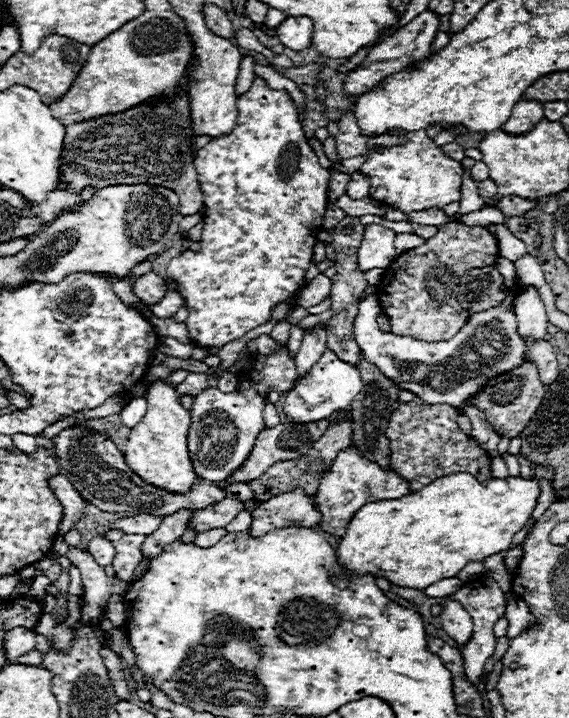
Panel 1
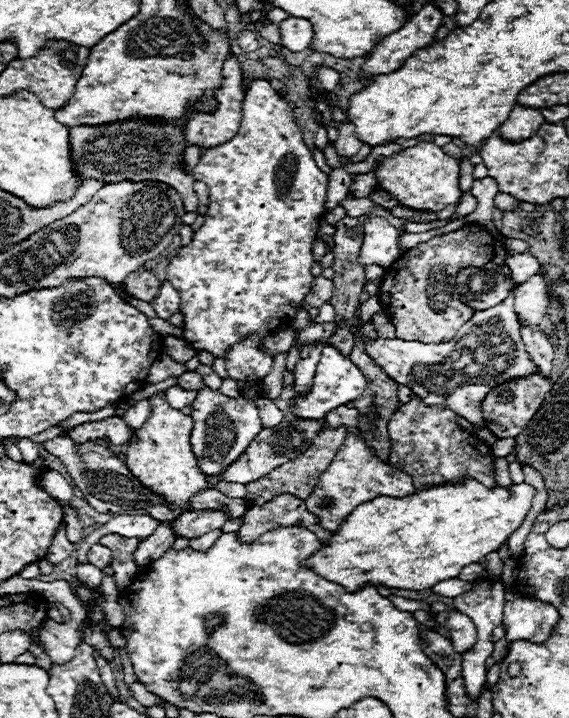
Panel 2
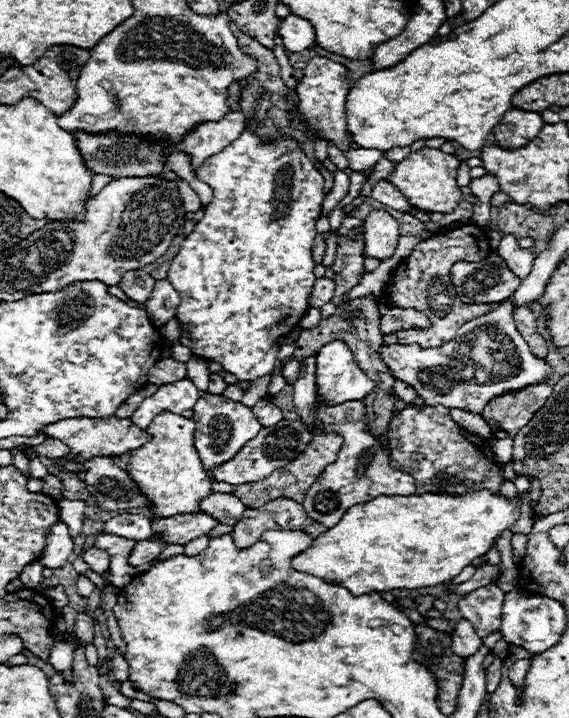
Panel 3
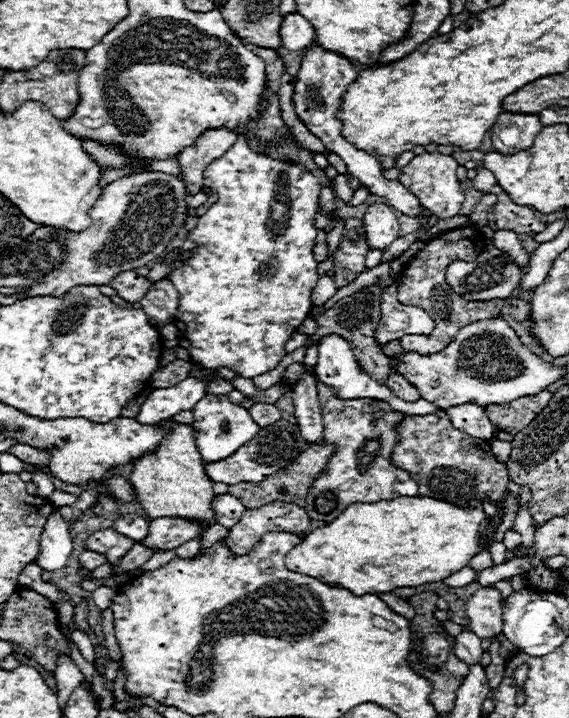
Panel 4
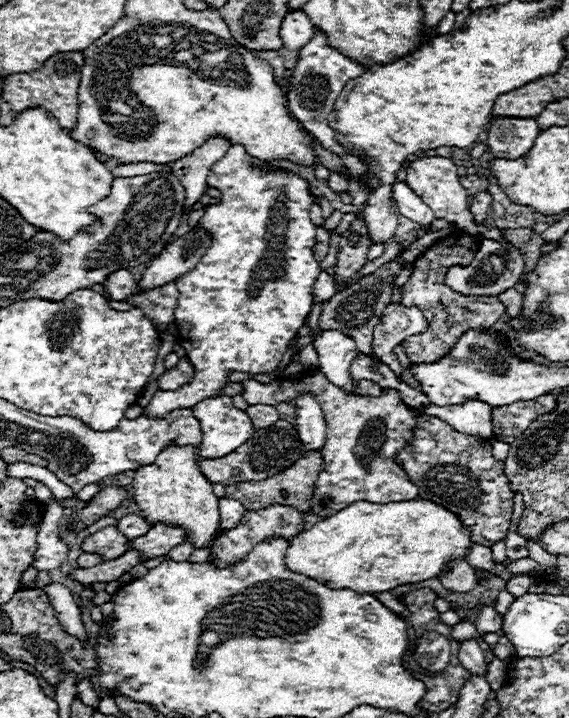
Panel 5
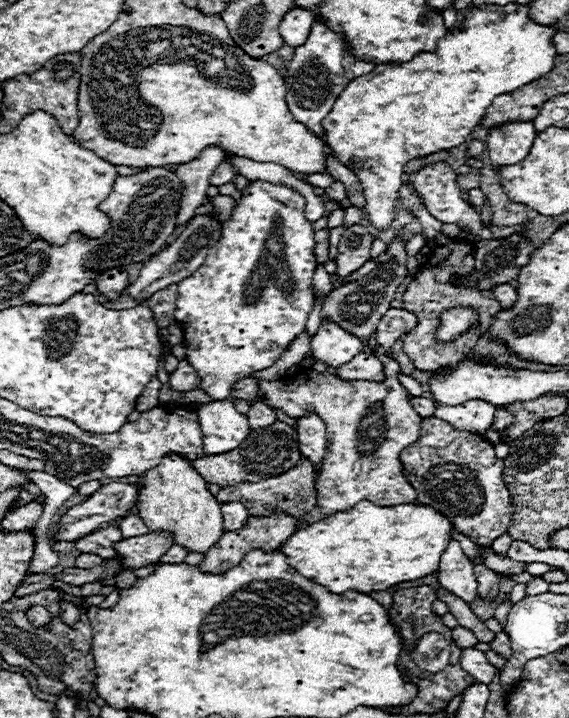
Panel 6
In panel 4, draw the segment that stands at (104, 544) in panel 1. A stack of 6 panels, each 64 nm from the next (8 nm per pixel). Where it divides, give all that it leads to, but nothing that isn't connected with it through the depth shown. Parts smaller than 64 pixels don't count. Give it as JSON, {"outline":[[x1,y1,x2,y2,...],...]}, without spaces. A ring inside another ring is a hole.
{"outline":[[84,550,82,554,80,554,80,558,78,558,78,562,84,566,84,568,88,568,88,570,92,570,92,568,98,568,98,566,102,566,102,564,106,564,108,560,104,558,104,554,98,554,98,552,90,552,90,550]]}

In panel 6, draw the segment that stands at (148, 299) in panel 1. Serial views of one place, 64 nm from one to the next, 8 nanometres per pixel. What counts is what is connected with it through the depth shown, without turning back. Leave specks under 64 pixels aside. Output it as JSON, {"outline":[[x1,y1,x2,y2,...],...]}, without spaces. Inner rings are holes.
{"outline":[[112,268,108,272,96,274,94,284,102,296,106,296,108,300,116,300,128,288,128,274,122,268]]}

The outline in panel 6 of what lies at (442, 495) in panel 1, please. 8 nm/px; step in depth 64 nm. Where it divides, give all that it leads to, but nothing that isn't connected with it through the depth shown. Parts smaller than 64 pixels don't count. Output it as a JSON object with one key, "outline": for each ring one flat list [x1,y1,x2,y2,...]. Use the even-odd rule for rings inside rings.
{"outline":[[360,502,360,504,356,504,356,506,354,506,352,510,348,510,348,512,336,512,336,514,332,514,332,516,328,516,326,520,320,520,320,522,316,522,316,524,310,524,310,526,306,526,306,528,296,530,296,532,294,532,294,534,292,534,292,536,290,536,282,546,280,546,280,552,286,556,286,562,288,562,288,564,298,572,298,574,302,574,304,578,314,580,316,584,324,586,328,592,342,594,342,592,346,592,346,590,356,590,356,592,370,594,370,592,378,592,378,590,388,590,390,586,400,584,400,582,418,580,418,578,422,578,422,576,432,574,432,572,438,568,440,556,442,556,442,552,446,550,446,546,448,546,448,542,450,542,450,536,448,536,450,530,452,530,452,524,450,524,450,520,448,520,446,516,442,516,442,514,438,514,434,508,428,508,428,506,422,506,422,504,376,506,376,504,372,504,372,502]]}

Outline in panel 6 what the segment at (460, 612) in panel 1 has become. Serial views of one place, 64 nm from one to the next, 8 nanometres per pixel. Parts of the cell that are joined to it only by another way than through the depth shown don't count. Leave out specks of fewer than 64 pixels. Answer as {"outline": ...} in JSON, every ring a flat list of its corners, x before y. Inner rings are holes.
{"outline":[[464,648,460,662,462,662,462,668,476,678,476,682,486,684,486,686,492,684,492,680,496,676,496,668,492,664,488,664,486,656,480,650]]}

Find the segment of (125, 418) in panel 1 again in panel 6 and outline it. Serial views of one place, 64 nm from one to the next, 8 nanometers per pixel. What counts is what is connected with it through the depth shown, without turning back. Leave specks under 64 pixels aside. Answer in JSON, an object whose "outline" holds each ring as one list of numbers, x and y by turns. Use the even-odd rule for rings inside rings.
{"outline":[[224,160,218,168,216,168,216,174,210,176,210,184,212,186,220,186,220,184,226,184,226,182,232,182,232,178,236,176,238,172,232,170,232,166],[250,182,246,190,242,190,242,200,236,204,234,208,234,214,232,214,232,220,224,222,222,224,222,238,218,240,218,244,214,248,210,248,204,264,190,276,190,278,184,278,180,284,178,284,178,300,176,300,176,310,174,310,174,318,176,322,182,326,184,330,184,346,186,346,186,360,196,368,198,376,202,378,202,384,200,388,204,392,208,392,214,400,226,400,230,398,230,392,232,392,232,386,242,380,244,376,250,376,254,372,260,372,264,368,270,368,280,356,282,352,288,348,288,344,300,334,306,330,306,320,308,320,308,314,314,306,314,288,312,288,312,276,316,272,316,256,314,256,314,230,312,230,312,224,304,218,304,206,306,206,306,200,304,196,300,196,298,192,294,192,292,188,286,188,286,186,274,186,274,184,268,184,268,182]]}

